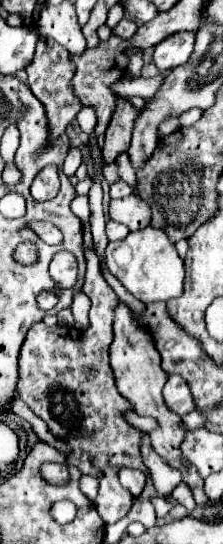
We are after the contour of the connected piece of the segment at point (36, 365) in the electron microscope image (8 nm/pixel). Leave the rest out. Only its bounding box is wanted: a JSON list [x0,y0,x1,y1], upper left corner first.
[17,249,145,525]

